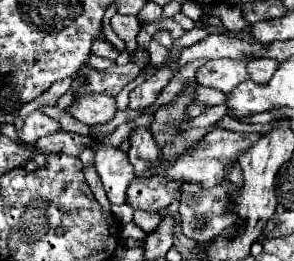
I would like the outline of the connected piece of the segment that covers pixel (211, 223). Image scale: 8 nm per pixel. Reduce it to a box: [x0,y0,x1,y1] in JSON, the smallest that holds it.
[179,180,238,244]

